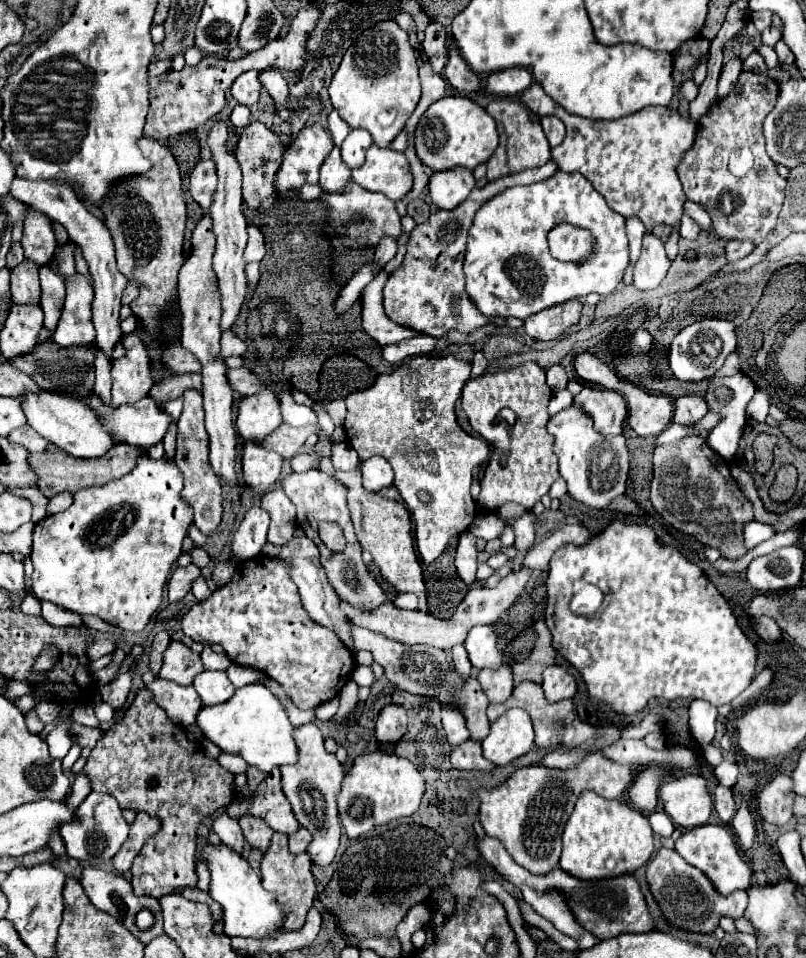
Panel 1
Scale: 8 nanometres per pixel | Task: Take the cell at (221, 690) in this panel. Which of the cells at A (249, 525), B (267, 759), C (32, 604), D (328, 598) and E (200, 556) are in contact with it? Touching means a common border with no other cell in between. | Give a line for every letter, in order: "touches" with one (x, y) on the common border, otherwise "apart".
A: apart
B: touches (222, 702)
C: apart
D: apart
E: apart

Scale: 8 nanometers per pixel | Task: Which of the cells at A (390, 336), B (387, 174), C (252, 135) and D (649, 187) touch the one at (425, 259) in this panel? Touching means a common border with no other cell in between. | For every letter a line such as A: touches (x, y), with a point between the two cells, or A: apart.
A: touches (388, 316)
B: apart
C: apart
D: touches (554, 163)

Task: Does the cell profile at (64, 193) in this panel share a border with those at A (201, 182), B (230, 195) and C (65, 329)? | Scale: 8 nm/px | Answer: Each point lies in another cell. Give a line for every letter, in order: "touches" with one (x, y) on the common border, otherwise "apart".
A: apart
B: apart
C: touches (92, 314)

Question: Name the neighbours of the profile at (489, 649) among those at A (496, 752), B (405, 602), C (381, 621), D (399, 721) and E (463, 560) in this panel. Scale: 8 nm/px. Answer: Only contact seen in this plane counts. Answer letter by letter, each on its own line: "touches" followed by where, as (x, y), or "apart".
A: apart
B: apart
C: touches (473, 627)
D: apart
E: apart

